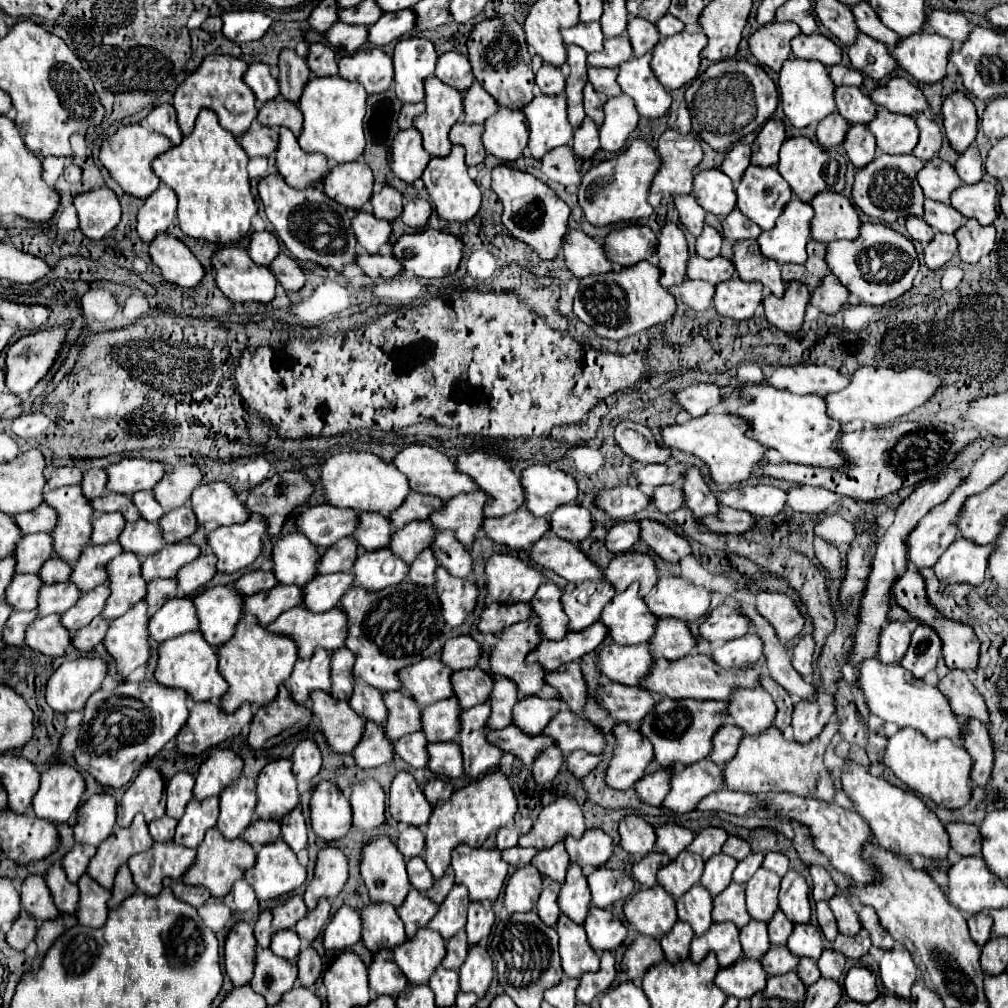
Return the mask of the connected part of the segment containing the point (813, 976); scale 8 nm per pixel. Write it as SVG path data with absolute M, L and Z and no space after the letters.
M799 958L799 966L797 966L797 974L799 974L799 978L803 980L803 984L813 984L815 980L819 980L819 968L817 968L817 964L813 962L813 960L809 960L809 958Z

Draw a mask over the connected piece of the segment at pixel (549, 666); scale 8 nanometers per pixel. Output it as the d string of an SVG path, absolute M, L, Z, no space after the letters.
M601 622L591 624L589 628L581 632L569 632L563 640L553 642L545 640L541 642L539 648L535 648L529 656L527 662L539 662L545 670L557 670L561 664L581 660L585 654L593 652L607 636L607 628Z

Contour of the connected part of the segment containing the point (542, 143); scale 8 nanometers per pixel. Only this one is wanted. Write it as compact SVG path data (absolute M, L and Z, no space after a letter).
M537 94L521 112L529 122L529 150L533 158L541 158L555 146L571 142L573 126L567 122L565 94L563 96Z

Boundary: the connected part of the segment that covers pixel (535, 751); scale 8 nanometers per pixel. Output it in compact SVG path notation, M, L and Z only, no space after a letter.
M515 724L503 730L491 730L487 738L491 744L497 744L501 750L515 754L519 760L523 760L527 768L533 766L533 760L541 754L541 750L553 746L553 740L549 740L549 736L545 734L529 736L527 732L521 732L521 728L517 728Z

